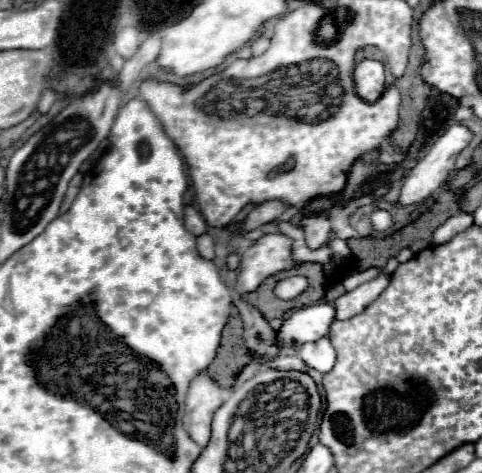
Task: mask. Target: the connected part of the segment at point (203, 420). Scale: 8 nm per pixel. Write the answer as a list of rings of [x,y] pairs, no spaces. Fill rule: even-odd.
[[[206,373],[198,375],[186,395],[186,431],[200,445],[206,447],[210,439],[210,423],[214,411],[224,403],[224,389],[220,389]]]

